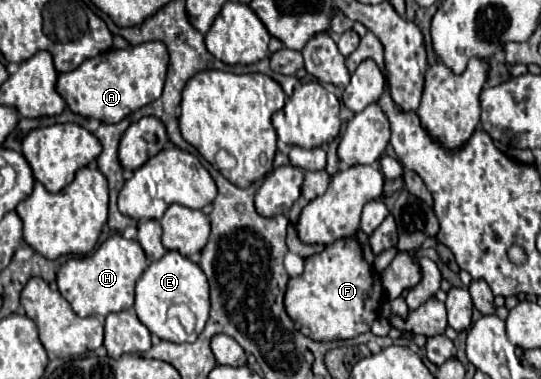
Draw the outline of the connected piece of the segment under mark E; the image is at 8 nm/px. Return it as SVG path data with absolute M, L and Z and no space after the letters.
M167 251L165 257L161 257L159 261L153 261L145 273L141 275L141 279L137 281L137 291L135 291L135 311L137 317L141 319L141 323L155 333L159 339L167 339L173 343L185 343L187 341L187 333L183 327L167 327L167 309L175 303L185 303L191 307L191 311L197 317L197 325L193 329L191 337L197 337L207 319L209 319L209 283L205 273L201 273L201 267L197 263L193 263L191 259L183 257L177 251Z

